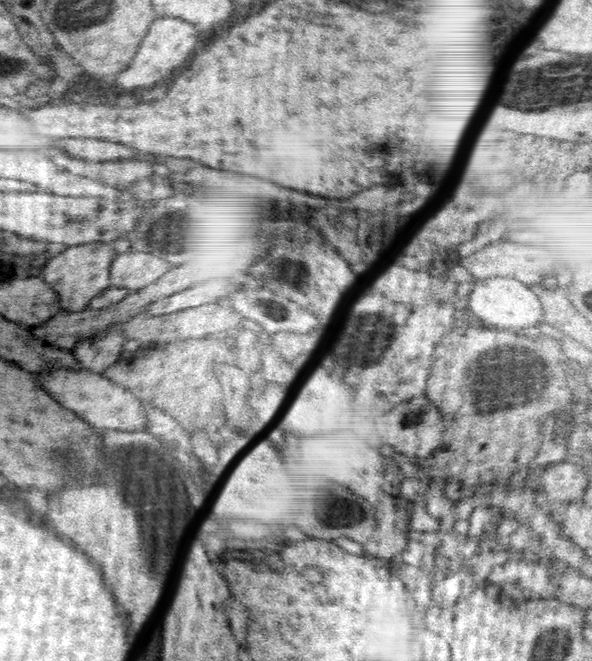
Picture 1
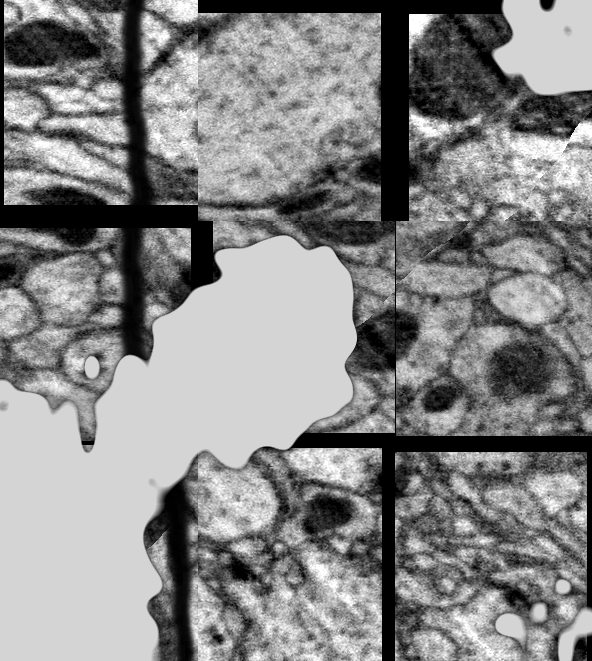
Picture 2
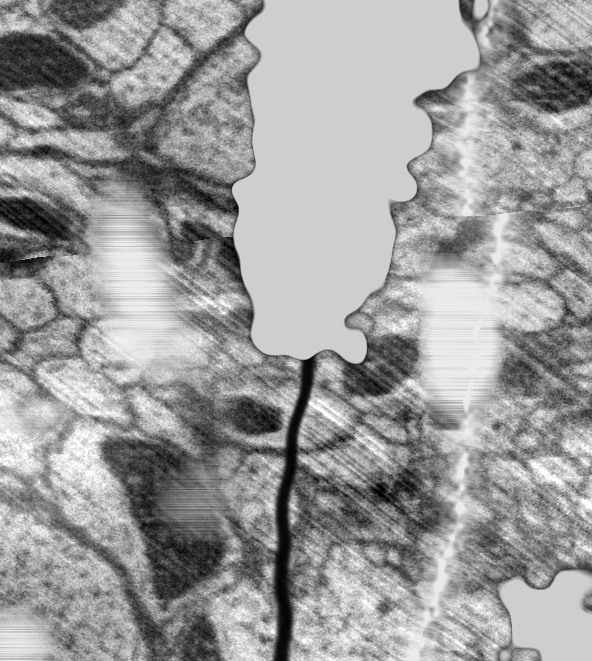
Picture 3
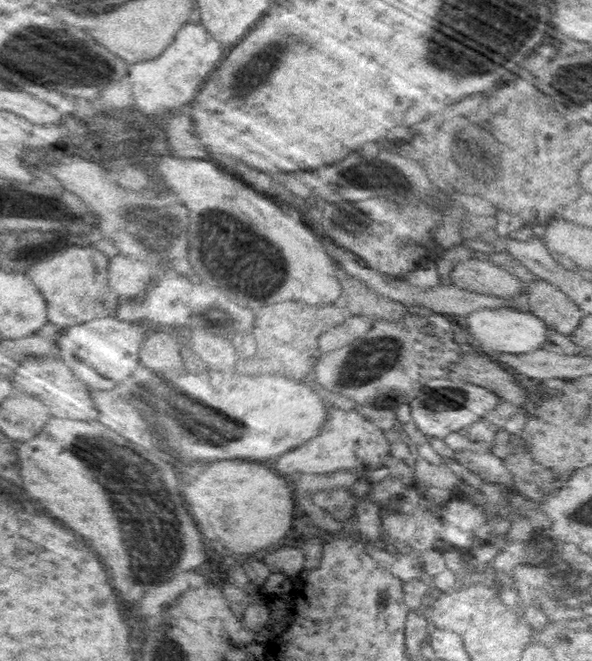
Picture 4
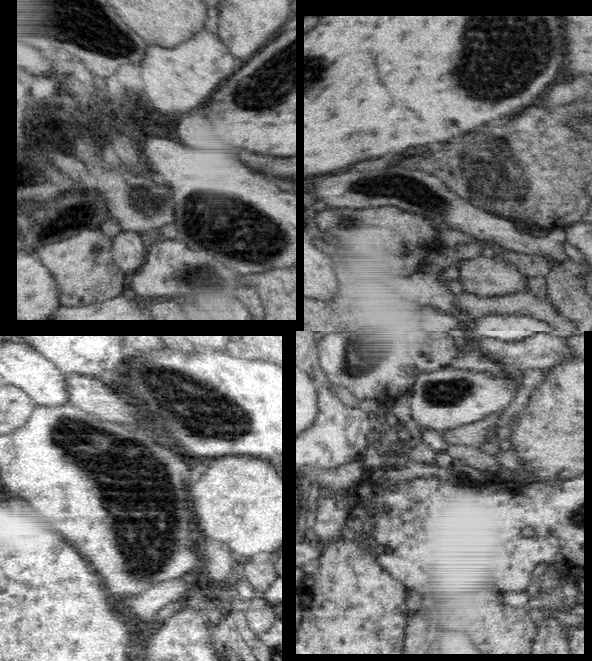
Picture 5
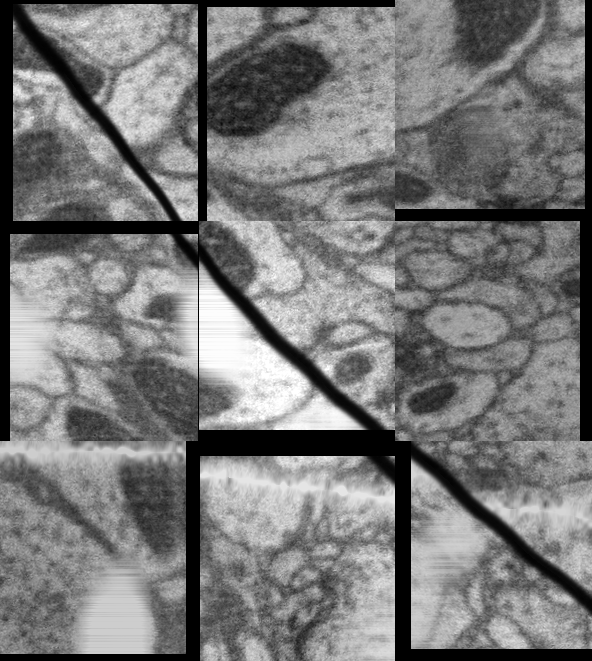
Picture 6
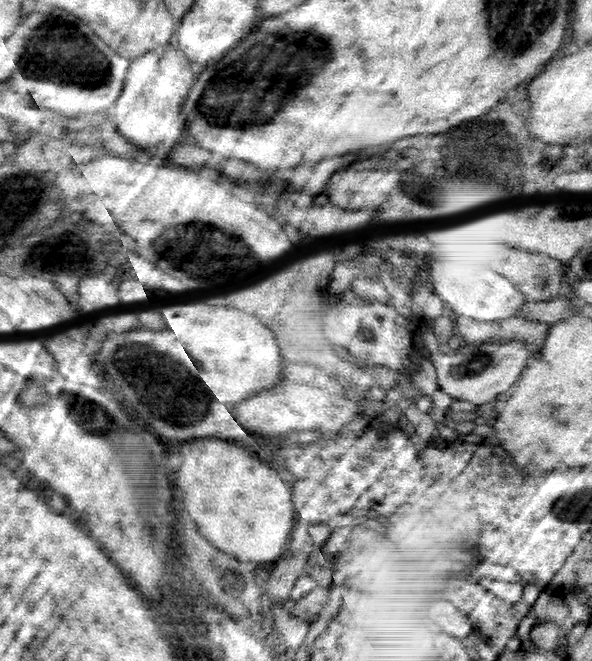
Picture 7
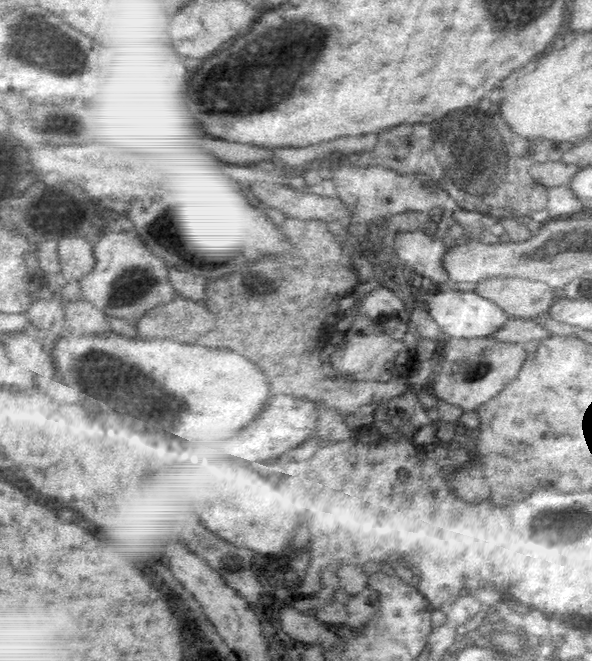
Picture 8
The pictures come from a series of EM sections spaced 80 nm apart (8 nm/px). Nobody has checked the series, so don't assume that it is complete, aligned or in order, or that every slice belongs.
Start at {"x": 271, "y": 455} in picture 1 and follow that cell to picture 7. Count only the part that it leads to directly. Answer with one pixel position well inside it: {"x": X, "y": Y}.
{"x": 231, "y": 498}

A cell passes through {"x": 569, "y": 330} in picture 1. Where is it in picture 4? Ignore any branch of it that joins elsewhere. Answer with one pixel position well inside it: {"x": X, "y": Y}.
{"x": 548, "y": 303}

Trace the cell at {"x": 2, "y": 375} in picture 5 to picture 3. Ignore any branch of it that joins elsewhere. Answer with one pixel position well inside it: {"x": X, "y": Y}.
{"x": 68, "y": 380}

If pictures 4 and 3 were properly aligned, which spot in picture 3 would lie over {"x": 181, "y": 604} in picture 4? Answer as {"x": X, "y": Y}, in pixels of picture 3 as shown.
{"x": 216, "y": 613}

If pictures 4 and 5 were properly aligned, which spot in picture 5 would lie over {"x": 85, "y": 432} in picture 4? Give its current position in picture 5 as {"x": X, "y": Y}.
{"x": 70, "y": 424}

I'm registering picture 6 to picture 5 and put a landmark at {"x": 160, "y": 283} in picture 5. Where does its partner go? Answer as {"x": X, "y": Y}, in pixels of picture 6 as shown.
{"x": 147, "y": 312}

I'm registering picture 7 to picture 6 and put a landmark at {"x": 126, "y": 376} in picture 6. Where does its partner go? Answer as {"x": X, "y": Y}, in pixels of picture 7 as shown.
{"x": 117, "y": 362}

